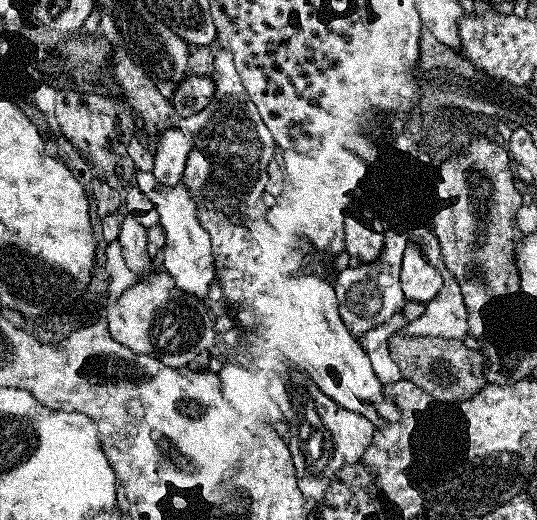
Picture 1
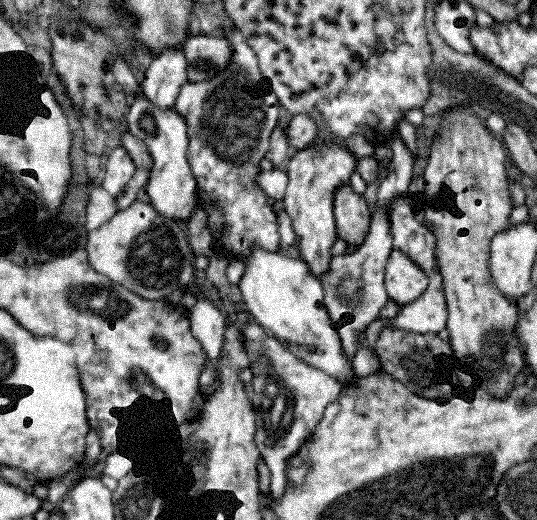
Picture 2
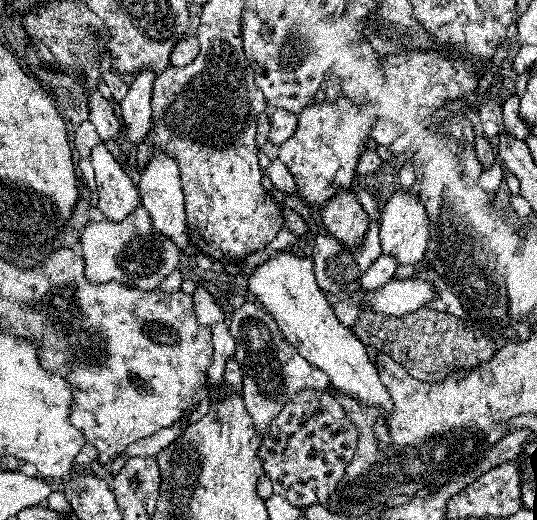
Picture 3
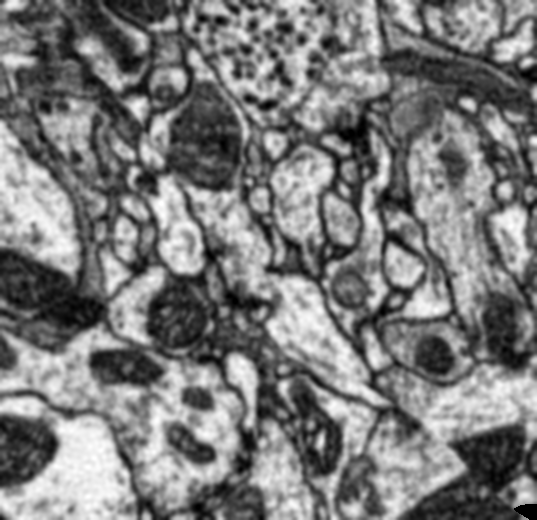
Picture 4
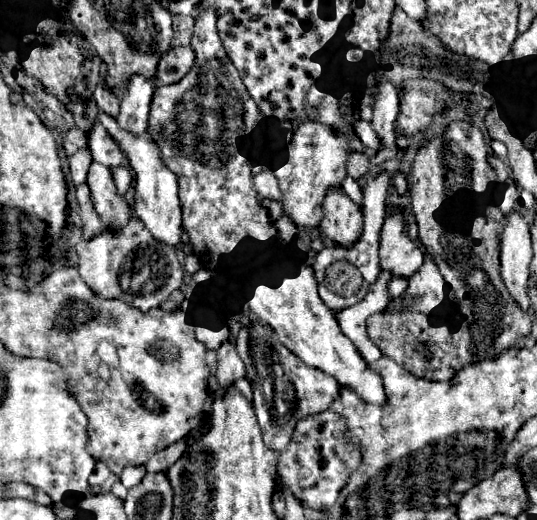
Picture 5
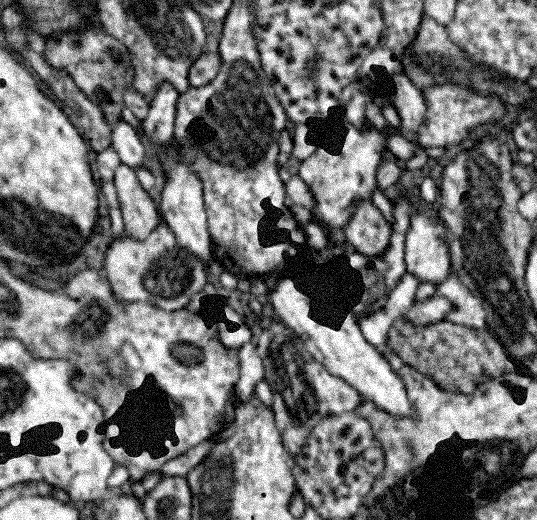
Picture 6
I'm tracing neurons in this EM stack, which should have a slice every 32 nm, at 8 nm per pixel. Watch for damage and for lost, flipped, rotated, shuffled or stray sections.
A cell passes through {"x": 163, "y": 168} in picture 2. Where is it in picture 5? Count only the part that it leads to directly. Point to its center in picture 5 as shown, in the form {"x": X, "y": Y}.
{"x": 157, "y": 201}

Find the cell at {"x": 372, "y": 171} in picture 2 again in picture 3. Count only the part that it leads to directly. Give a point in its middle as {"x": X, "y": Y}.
{"x": 369, "y": 162}

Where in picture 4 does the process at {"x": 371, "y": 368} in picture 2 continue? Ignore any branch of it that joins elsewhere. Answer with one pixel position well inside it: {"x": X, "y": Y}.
{"x": 377, "y": 358}

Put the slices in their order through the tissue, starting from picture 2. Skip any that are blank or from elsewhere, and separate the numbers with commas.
2, 4, 1, 5, 6, 3

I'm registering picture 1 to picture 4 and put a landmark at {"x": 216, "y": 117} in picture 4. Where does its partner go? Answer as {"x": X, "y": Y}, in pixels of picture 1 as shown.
{"x": 241, "y": 130}

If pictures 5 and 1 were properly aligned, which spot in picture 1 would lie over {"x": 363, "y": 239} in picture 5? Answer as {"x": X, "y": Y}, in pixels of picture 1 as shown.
{"x": 385, "y": 259}

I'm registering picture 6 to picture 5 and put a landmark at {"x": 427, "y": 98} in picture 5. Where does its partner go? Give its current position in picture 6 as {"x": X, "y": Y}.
{"x": 456, "y": 107}

